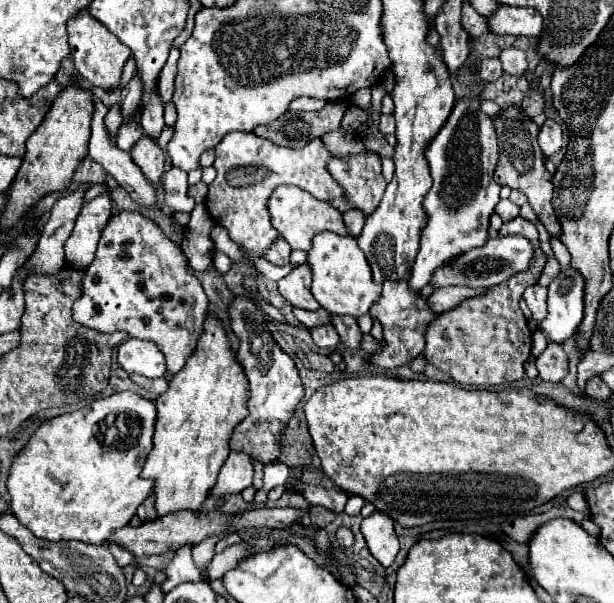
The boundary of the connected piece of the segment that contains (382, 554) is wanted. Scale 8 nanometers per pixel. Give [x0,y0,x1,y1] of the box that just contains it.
[362,510,400,568]

